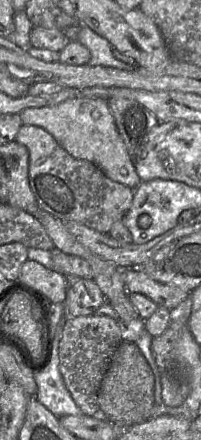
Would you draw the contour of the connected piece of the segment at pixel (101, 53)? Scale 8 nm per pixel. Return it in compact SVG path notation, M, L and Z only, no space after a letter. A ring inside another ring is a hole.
M82 26L79 29L75 40L87 47L91 53L91 58L87 65L108 66L128 71L134 69L116 59L113 55L113 47L110 42L87 26Z

